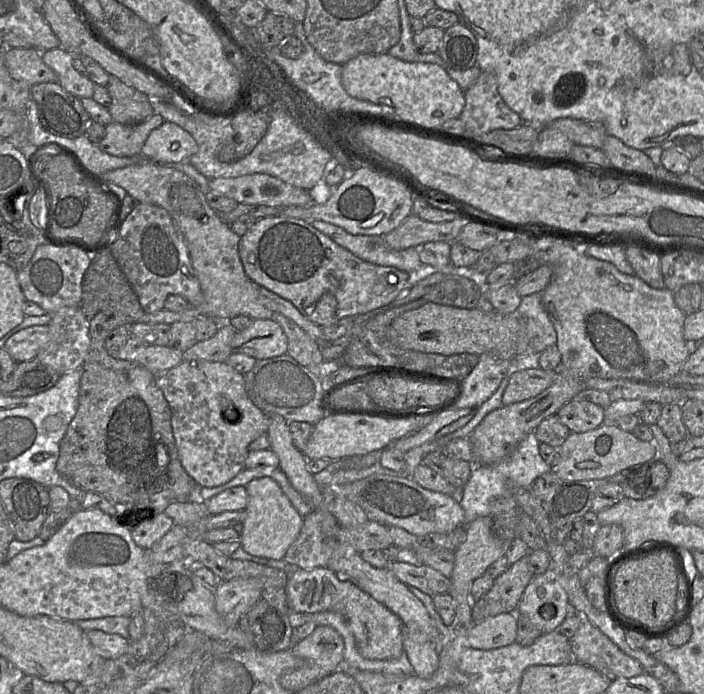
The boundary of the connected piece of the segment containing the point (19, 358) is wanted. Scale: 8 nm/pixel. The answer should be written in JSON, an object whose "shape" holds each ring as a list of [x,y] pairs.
{"shape":[[[47,325],[31,326],[25,328],[5,343],[3,349],[17,363],[31,361],[36,359],[38,353],[49,341],[49,327]]]}

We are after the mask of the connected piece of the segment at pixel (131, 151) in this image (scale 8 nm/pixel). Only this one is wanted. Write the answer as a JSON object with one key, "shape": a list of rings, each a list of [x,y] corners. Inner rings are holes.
{"shape":[[[153,114],[137,124],[119,124],[112,121],[105,126],[106,134],[98,146],[102,151],[113,156],[141,155],[142,147],[150,132],[164,122],[159,114]]]}

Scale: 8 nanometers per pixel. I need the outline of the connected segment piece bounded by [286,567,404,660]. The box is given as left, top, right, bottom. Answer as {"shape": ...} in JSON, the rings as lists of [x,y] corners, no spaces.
{"shape":[[[329,567],[299,568],[289,574],[286,585],[287,601],[291,611],[302,613],[334,612],[347,621],[355,638],[356,648],[369,660],[391,660],[403,652],[403,622],[389,608],[361,590],[348,577]]]}

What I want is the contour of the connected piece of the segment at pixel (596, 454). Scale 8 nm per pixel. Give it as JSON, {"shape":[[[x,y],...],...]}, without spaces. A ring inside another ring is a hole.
{"shape":[[[604,423],[583,433],[570,432],[559,452],[561,462],[553,470],[563,482],[610,478],[618,473],[646,465],[657,458],[654,443],[638,439],[633,432],[620,429],[616,423]]]}

